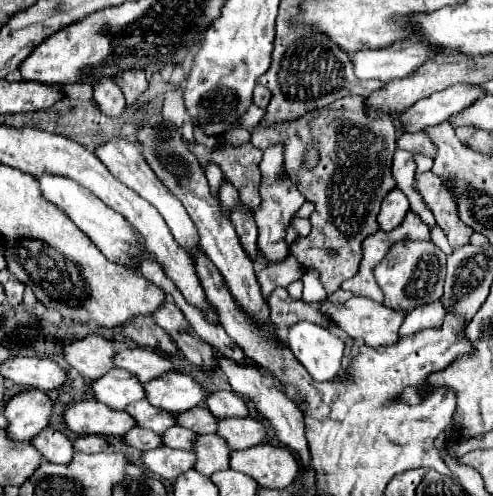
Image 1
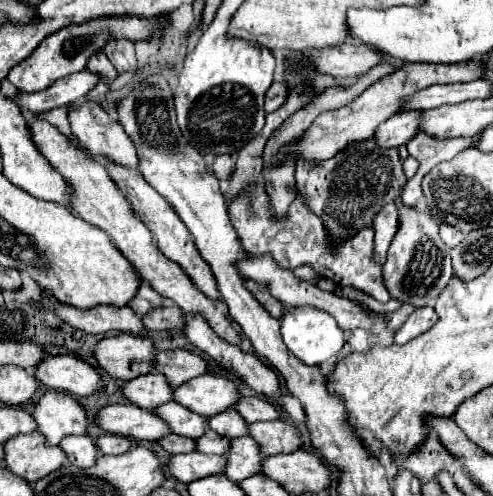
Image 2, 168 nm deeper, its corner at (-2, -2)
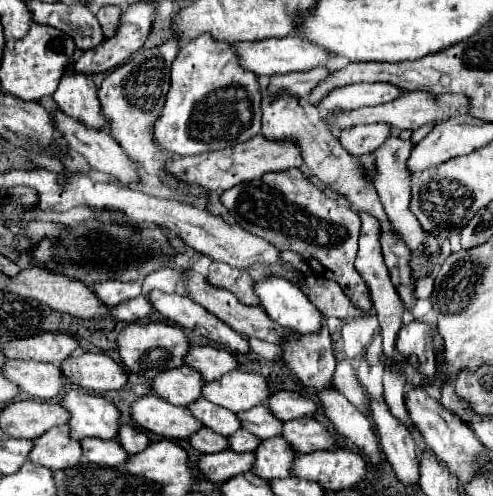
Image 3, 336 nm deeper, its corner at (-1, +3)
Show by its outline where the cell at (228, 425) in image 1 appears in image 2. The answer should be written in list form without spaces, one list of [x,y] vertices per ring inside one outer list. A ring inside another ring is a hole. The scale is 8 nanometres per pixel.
[[[283,420],[255,422],[249,428],[251,428],[251,438],[255,438],[261,444],[261,452],[265,456],[291,454],[303,448],[297,426],[289,422],[283,422]]]

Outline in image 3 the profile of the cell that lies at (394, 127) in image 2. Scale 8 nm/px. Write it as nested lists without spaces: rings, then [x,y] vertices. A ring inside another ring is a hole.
[[[372,123],[372,125],[356,125],[348,127],[340,133],[340,143],[354,157],[374,153],[388,137],[392,135],[392,127],[388,123]]]

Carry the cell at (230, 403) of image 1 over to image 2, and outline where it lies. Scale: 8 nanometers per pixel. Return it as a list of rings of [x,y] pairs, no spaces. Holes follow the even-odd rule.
[[[241,398],[235,406],[235,410],[249,422],[261,422],[261,420],[275,420],[281,416],[279,408],[265,400],[265,398]]]

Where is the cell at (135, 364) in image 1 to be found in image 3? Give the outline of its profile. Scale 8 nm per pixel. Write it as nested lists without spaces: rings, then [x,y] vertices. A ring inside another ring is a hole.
[[[194,345],[184,357],[184,365],[200,373],[204,381],[210,381],[218,379],[226,371],[236,369],[236,357],[226,349],[218,349],[212,345]]]

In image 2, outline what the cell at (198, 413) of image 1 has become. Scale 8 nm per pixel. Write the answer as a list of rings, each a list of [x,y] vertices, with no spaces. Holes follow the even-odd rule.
[[[233,410],[211,416],[209,426],[211,426],[211,430],[215,430],[223,436],[229,436],[229,438],[239,438],[239,436],[249,434],[249,424],[243,420],[243,416],[239,416],[239,412],[233,412]]]

